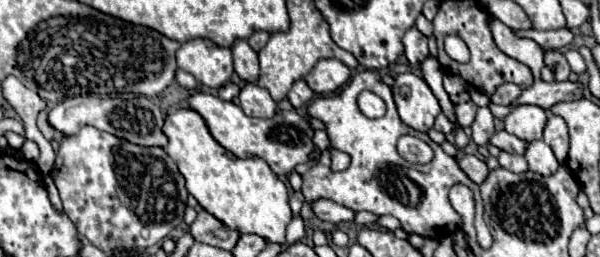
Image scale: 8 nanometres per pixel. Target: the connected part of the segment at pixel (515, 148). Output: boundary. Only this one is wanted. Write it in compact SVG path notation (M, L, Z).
M505 130L495 132L493 138L491 138L491 144L497 146L499 150L509 152L509 154L523 154L527 150L527 142L525 140L517 138L517 136L513 136L513 134L505 132Z

